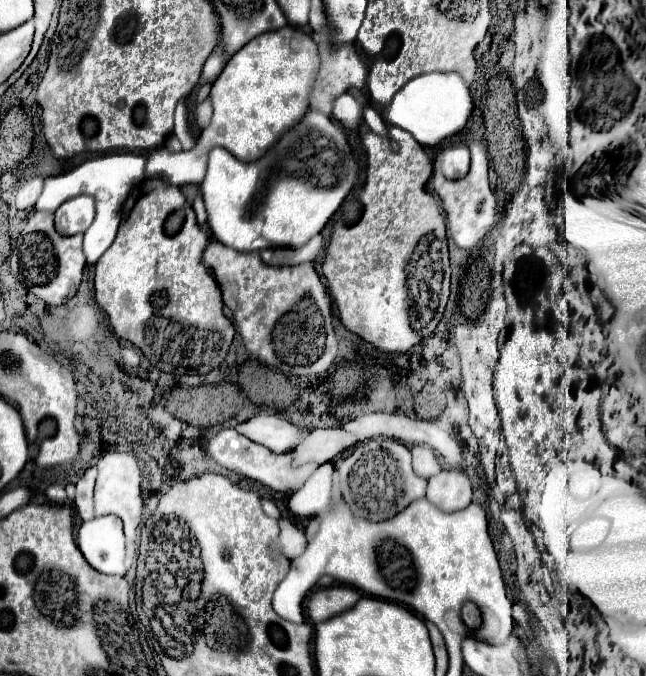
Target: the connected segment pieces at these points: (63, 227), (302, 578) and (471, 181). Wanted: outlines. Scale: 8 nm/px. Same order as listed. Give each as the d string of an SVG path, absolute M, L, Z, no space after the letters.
M92 196L70 198L56 210L56 230L62 236L86 232L92 220L94 220L94 198Z
M322 464L308 480L306 484L290 496L288 500L288 510L294 514L304 514L304 516L320 516L320 528L314 534L314 538L308 542L308 548L302 556L292 560L290 572L288 576L278 584L274 598L272 598L272 606L274 612L278 616L282 616L288 622L294 624L304 624L304 598L308 596L308 592L316 586L316 582L328 574L332 576L336 582L340 584L348 584L354 588L360 588L366 594L384 598L384 600L392 600L392 602L400 602L412 610L416 610L418 614L422 614L426 620L434 622L444 640L446 640L446 648L448 648L448 656L450 656L450 648L460 648L462 640L466 636L470 636L470 630L466 628L466 624L460 618L460 610L464 602L474 602L480 612L482 612L482 626L474 632L474 636L486 644L494 644L500 646L508 640L508 636L512 634L512 602L506 598L506 590L504 590L504 582L502 582L502 572L500 572L500 564L488 534L488 520L486 520L486 512L478 506L478 504L470 504L468 508L460 510L460 512L442 512L436 506L432 506L426 498L412 502L412 506L404 508L400 514L396 514L396 518L384 520L384 522L368 522L364 518L352 516L350 508L346 504L336 504L334 508L330 506L330 490L332 490L332 464Z
M470 142L472 152L472 166L466 178L462 180L446 180L440 172L440 168L434 168L434 192L440 196L444 210L446 210L446 230L448 236L456 242L460 248L474 248L488 230L494 226L496 216L496 196L490 190L488 184L488 150L484 142Z

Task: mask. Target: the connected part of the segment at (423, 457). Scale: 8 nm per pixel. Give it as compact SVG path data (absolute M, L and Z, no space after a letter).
M426 444L414 446L412 448L412 458L414 458L414 462L412 462L414 472L422 478L430 478L434 474L440 474L440 470L442 470L436 456L434 456L434 452L432 452L432 448L426 446Z

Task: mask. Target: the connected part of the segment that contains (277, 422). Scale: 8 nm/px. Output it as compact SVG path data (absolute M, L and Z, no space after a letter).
M266 410L258 412L248 422L238 424L236 430L240 430L240 434L244 434L246 438L260 442L262 446L268 446L276 454L294 450L310 434L310 430L298 428L292 422L278 418L276 414Z

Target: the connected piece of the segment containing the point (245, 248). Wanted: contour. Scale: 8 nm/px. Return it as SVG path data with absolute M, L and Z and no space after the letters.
M308 110L294 130L284 134L268 154L256 162L240 162L226 148L214 148L208 154L208 170L202 180L202 196L214 238L238 252L254 252L272 246L304 246L312 236L320 234L332 214L342 206L346 196L358 182L360 162L356 160L346 128L332 122L328 116Z

